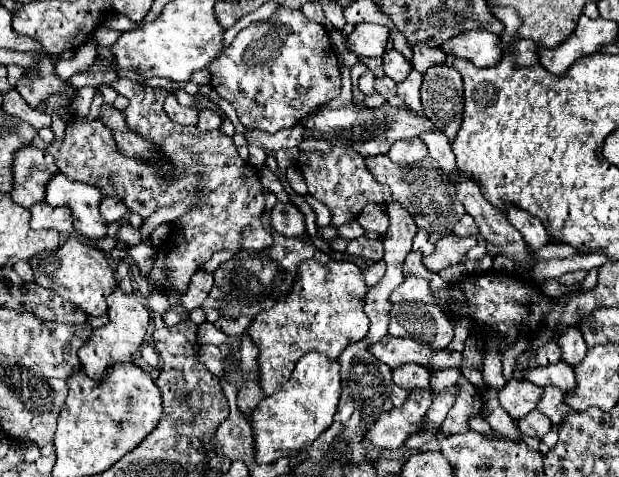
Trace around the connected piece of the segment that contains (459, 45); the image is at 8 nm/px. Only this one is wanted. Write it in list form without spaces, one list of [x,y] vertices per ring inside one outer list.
[[[464,31],[454,39],[448,39],[442,45],[444,53],[454,53],[456,57],[464,57],[472,61],[476,67],[494,65],[502,55],[502,45],[498,43],[498,35],[490,31]]]

